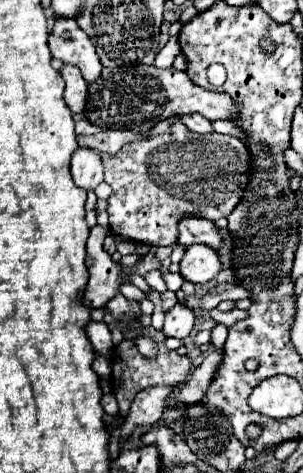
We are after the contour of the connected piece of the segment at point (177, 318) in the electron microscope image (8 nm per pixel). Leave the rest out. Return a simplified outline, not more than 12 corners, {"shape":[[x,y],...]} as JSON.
{"shape":[[177,304],[165,314],[165,336],[183,340],[193,330],[193,310]]}

